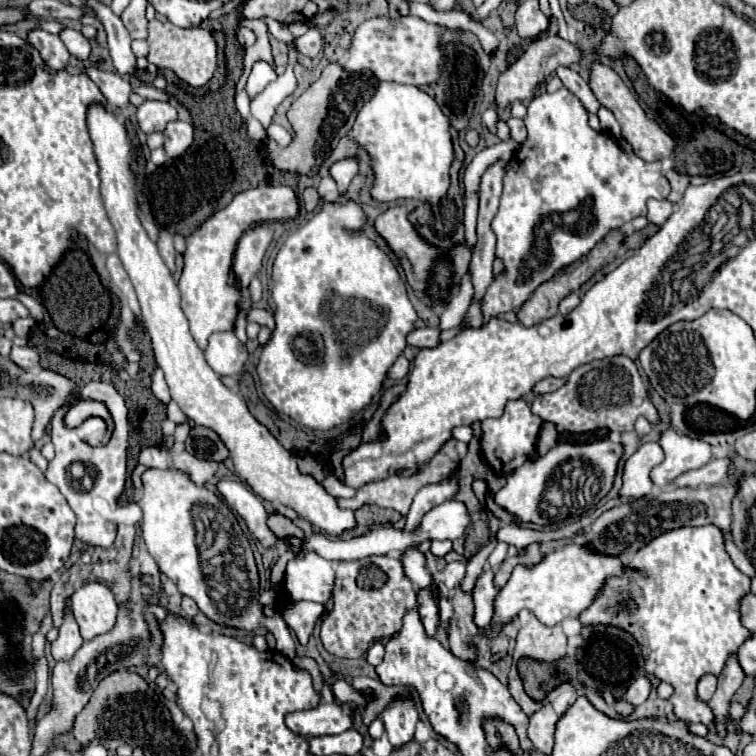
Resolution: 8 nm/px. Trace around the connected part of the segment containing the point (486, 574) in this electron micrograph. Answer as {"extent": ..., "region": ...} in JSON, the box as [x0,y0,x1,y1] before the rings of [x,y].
{"extent":[472,566,498,628],"region":[[[486,566],[472,590],[474,606],[476,606],[474,622],[478,624],[478,628],[484,628],[484,624],[488,624],[488,620],[492,620],[492,596],[496,596],[496,592],[498,590],[494,586],[494,572],[490,566]]]}

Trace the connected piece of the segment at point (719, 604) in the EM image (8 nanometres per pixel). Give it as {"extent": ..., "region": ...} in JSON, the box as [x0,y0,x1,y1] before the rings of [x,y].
{"extent":[580,526,752,726],"region":[[[716,526],[678,528],[640,548],[634,558],[624,564],[622,576],[606,578],[594,602],[580,614],[580,622],[582,626],[614,626],[628,632],[640,646],[640,656],[646,662],[646,674],[668,682],[674,688],[668,702],[676,718],[708,726],[712,724],[712,710],[707,703],[696,698],[696,684],[704,674],[720,676],[726,660],[752,636],[752,632],[740,622],[740,600],[748,592],[750,578],[732,564]]]}

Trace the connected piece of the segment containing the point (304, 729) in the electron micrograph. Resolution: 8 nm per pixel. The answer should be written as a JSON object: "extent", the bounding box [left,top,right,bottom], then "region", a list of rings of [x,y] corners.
{"extent":[286,702,354,736],"region":[[[322,702],[314,710],[294,712],[286,716],[286,726],[302,736],[328,736],[328,734],[342,734],[350,730],[354,724],[354,710],[348,704]]]}

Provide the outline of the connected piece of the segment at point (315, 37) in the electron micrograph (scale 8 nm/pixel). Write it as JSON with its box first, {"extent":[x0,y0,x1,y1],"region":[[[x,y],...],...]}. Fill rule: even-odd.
{"extent":[296,26,322,60],"region":[[[310,26],[308,32],[300,38],[296,38],[296,48],[300,52],[304,52],[310,60],[314,60],[318,56],[318,52],[322,50],[322,36],[320,30],[316,26]]]}

